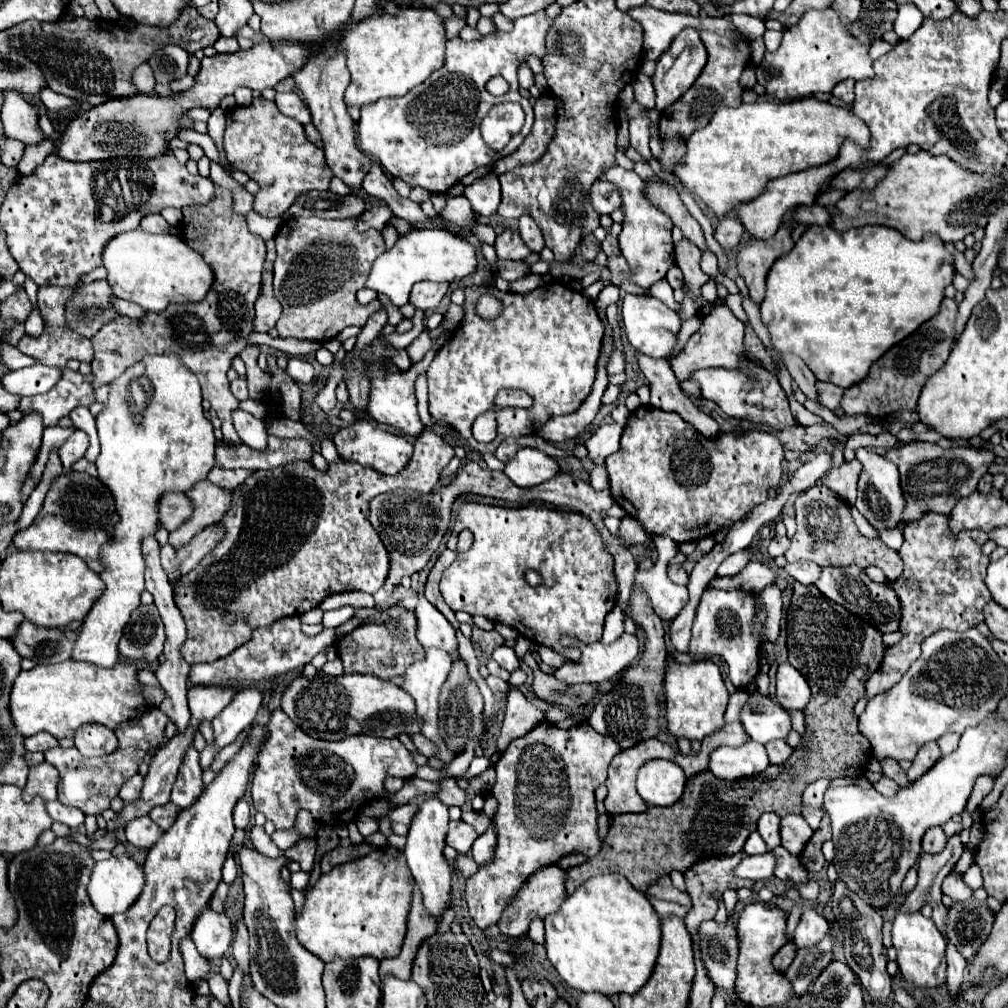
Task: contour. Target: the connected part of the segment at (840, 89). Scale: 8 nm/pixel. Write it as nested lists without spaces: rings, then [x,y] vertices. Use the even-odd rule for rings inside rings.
[[[846,79],[844,83],[838,83],[832,91],[834,97],[842,99],[844,103],[852,103],[854,101],[854,81],[852,79]]]

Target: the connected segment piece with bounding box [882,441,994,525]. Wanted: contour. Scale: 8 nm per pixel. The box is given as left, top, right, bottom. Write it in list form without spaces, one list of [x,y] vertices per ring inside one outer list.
[[[922,441],[900,445],[882,453],[900,469],[900,487],[906,501],[902,513],[902,525],[918,521],[926,513],[948,515],[948,511],[952,511],[952,507],[956,505],[956,499],[976,491],[978,479],[988,471],[988,465],[994,461],[994,453],[986,449],[974,449],[974,447],[942,449],[936,443],[922,443]]]

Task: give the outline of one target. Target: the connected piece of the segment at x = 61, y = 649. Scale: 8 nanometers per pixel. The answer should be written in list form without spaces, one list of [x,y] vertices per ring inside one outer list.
[[[22,621],[10,639],[20,657],[32,659],[38,665],[62,663],[72,653],[72,639],[60,629],[42,629]]]

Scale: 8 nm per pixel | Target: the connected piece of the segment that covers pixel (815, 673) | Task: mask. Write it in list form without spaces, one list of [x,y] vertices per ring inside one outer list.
[[[794,583],[794,593],[788,607],[788,617],[786,617],[786,631],[788,631],[788,655],[790,655],[788,659],[806,661],[806,677],[822,677],[822,679],[806,679],[812,689],[812,699],[804,709],[806,731],[802,735],[802,743],[794,749],[790,759],[780,765],[770,765],[760,775],[744,777],[738,781],[718,779],[708,769],[688,779],[684,795],[680,803],[676,803],[676,807],[648,807],[648,811],[644,813],[616,815],[610,823],[610,831],[602,843],[600,853],[588,859],[586,863],[578,867],[570,867],[566,871],[566,895],[576,891],[580,883],[602,873],[620,873],[632,883],[634,889],[646,893],[650,885],[654,885],[664,875],[670,875],[672,871],[686,873],[690,867],[694,867],[696,863],[704,859],[740,853],[750,833],[756,831],[756,823],[764,811],[774,811],[780,817],[790,815],[790,813],[800,813],[802,793],[816,779],[858,777],[866,773],[866,765],[872,757],[872,751],[870,751],[868,739],[858,731],[854,705],[864,695],[864,685],[868,677],[872,675],[872,671],[880,667],[884,653],[888,649],[888,645],[882,641],[882,633],[876,627],[872,627],[868,621],[864,621],[862,617],[850,613],[842,605],[824,597],[814,585],[800,585],[800,583]]]

